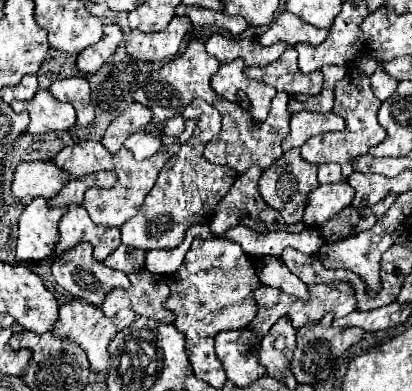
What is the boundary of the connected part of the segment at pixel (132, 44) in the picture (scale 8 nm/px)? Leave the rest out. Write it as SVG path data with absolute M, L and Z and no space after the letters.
M174 17L170 25L160 31L160 33L142 33L138 29L130 31L126 37L126 51L142 61L160 61L166 57L172 57L178 53L182 37L188 33L192 27L190 19L184 17Z

